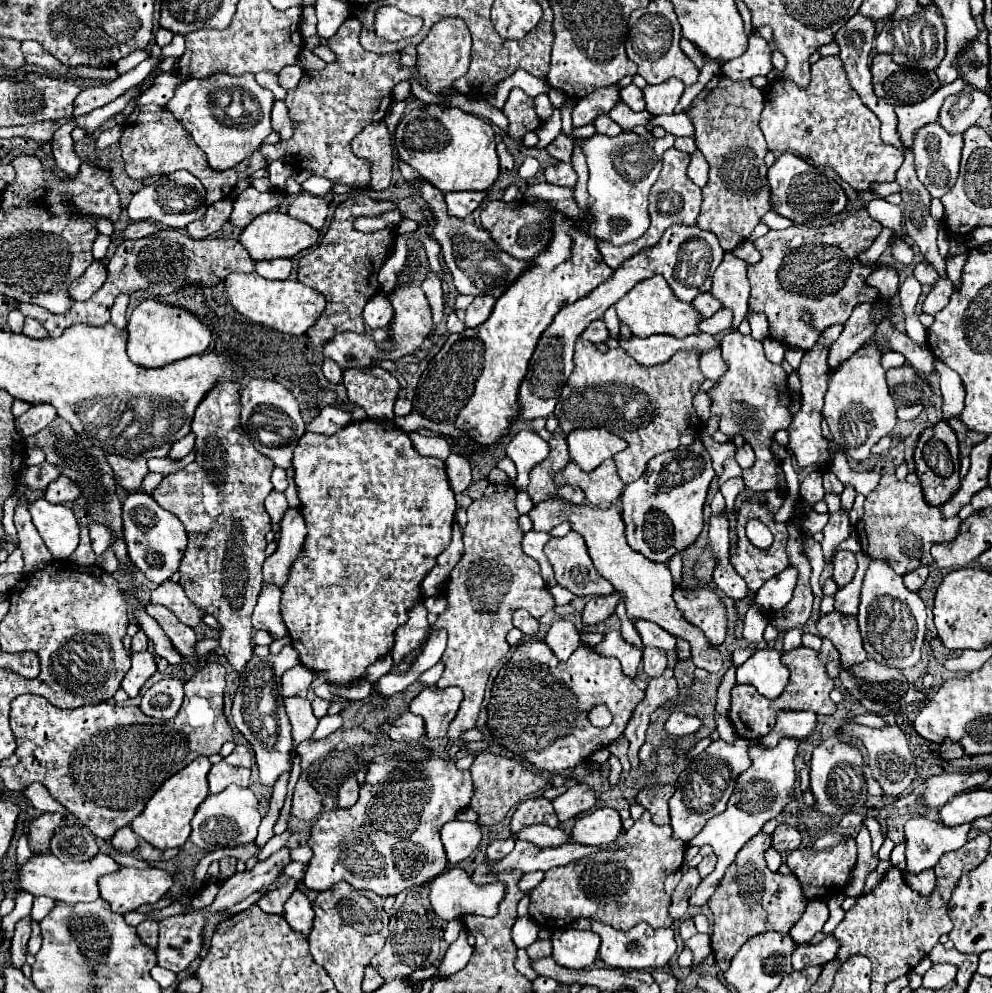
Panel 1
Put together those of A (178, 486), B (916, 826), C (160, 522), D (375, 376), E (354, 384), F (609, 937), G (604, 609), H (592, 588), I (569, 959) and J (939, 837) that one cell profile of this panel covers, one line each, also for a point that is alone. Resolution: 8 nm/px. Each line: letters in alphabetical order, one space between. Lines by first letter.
A
B J
C
D E
F
G
H
I

